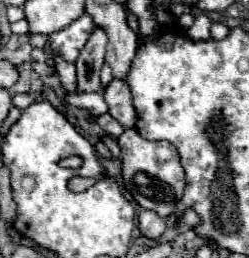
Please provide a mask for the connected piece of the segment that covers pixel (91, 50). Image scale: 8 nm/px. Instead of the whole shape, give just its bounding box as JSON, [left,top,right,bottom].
[75,28,107,92]

